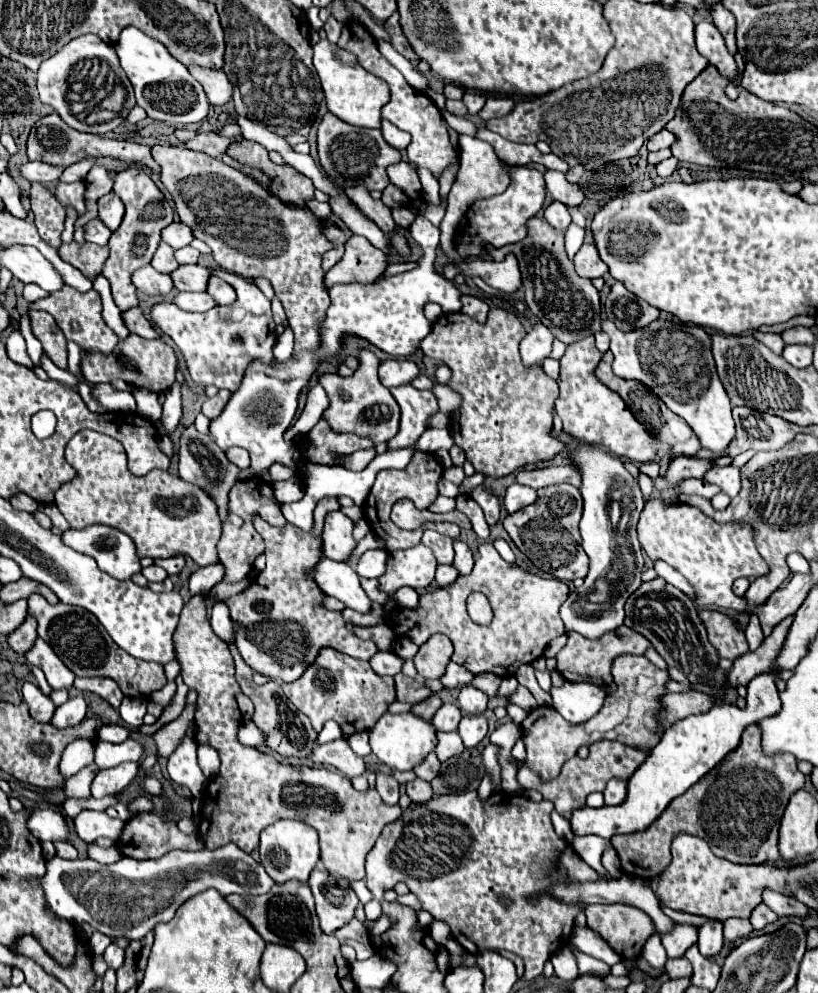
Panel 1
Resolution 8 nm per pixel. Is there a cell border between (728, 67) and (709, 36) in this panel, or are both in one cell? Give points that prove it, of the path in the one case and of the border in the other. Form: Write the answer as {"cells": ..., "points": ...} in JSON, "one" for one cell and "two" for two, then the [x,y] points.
{"cells":"one","points":[[723,54],[714,45]]}

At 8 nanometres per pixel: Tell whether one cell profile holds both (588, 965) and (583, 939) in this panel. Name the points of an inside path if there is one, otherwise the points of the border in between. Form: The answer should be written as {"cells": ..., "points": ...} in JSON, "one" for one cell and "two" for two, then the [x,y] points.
{"cells":"two","points":[[570,944],[579,949],[579,951],[610,966]]}

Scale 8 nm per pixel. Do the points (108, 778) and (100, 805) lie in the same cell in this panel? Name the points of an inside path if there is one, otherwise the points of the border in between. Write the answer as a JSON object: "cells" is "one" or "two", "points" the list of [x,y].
{"cells":"two","points":[[92,796],[94,798],[100,799],[106,796],[117,796],[118,794],[125,793]]}

